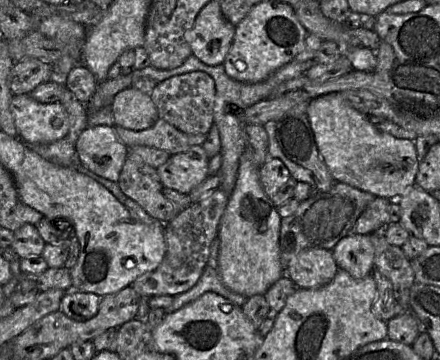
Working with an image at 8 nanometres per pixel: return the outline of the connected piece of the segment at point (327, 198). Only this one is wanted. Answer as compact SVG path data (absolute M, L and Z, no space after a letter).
M335 182L328 192L319 192L315 197L301 202L292 215L281 220L279 244L285 273L287 274L288 263L305 249L333 250L342 238L351 234L357 219L375 198L376 196L371 193Z

